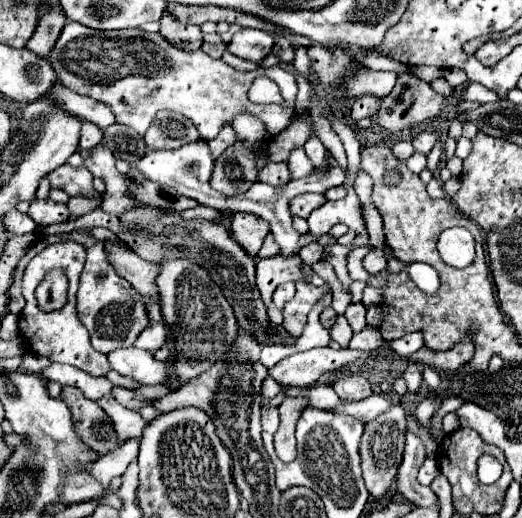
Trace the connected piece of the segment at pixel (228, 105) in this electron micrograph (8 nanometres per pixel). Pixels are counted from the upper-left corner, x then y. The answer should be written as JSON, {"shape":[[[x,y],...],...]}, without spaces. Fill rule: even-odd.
{"shape":[[[67,22],[47,60],[65,88],[103,102],[115,114],[117,124],[131,126],[139,134],[145,134],[159,110],[171,110],[187,116],[203,140],[213,140],[221,126],[231,122],[239,112],[257,114],[267,124],[269,136],[285,130],[293,118],[297,82],[289,72],[279,66],[237,72],[225,66],[223,60],[213,60],[203,50],[181,52],[173,48],[159,32],[149,34],[139,28],[105,32],[87,28],[79,22]],[[259,76],[271,78],[281,88],[281,96],[287,106],[249,102],[249,86]]]}

